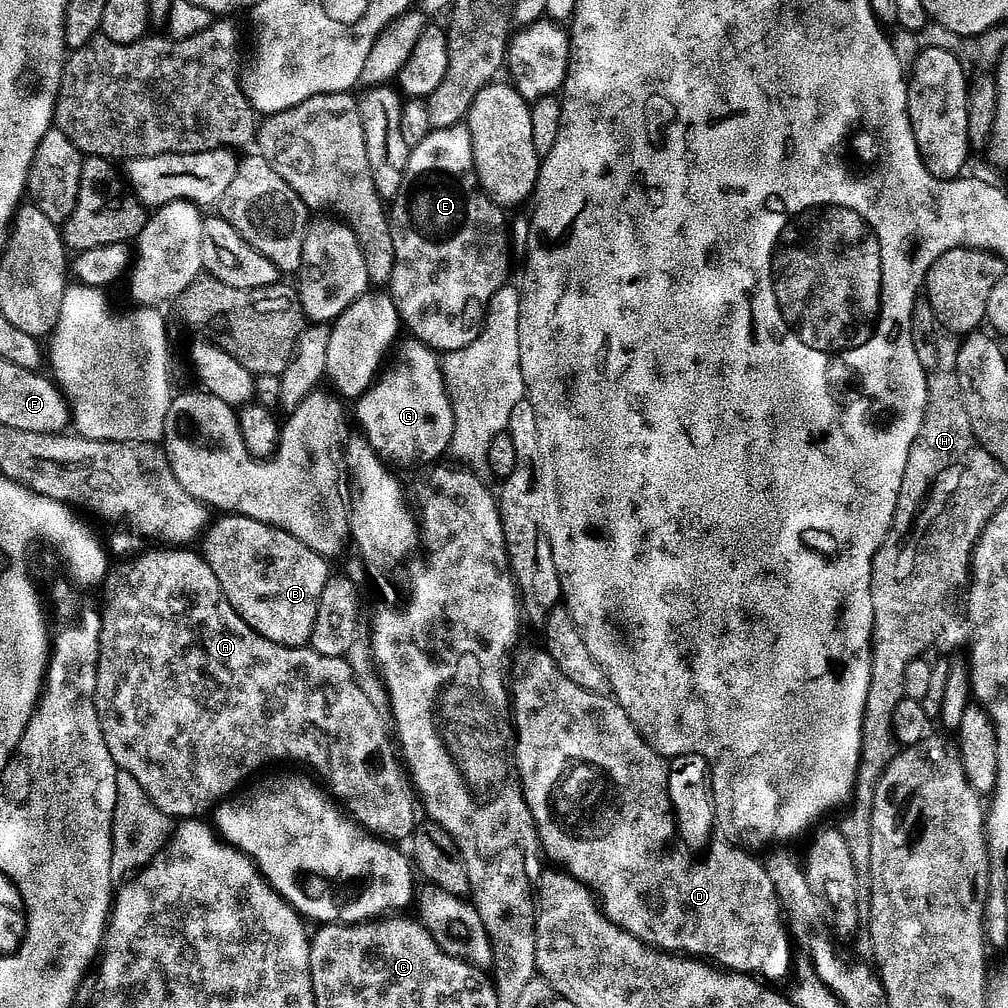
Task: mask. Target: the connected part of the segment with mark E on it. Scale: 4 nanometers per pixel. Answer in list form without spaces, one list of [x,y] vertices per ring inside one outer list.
[[[457,126],[454,128],[437,128],[435,130],[429,131],[429,133],[430,133],[429,136],[426,137],[425,140],[422,141],[421,144],[417,146],[417,148],[416,148],[416,145],[414,148],[414,176],[416,172],[416,181],[414,181],[413,184],[411,181],[410,191],[407,193],[407,196],[409,195],[408,196],[408,212],[404,212],[400,216],[400,224],[404,228],[397,227],[395,231],[393,231],[393,240],[396,246],[396,270],[393,273],[393,278],[390,283],[390,295],[393,302],[396,303],[396,309],[398,309],[400,312],[400,318],[401,318],[403,327],[407,329],[407,331],[409,328],[409,330],[412,331],[414,335],[416,335],[413,337],[415,337],[415,339],[419,341],[419,343],[422,343],[426,345],[426,347],[432,349],[433,352],[437,354],[447,354],[450,352],[457,352],[458,350],[462,350],[466,346],[470,346],[474,342],[478,342],[478,338],[484,332],[484,325],[492,311],[492,306],[493,304],[497,303],[497,301],[499,301],[501,297],[503,297],[500,295],[503,294],[504,287],[507,286],[508,279],[510,279],[512,276],[512,240],[510,237],[508,237],[508,220],[506,217],[504,217],[504,216],[507,216],[505,209],[501,208],[499,204],[494,203],[493,200],[490,199],[490,197],[488,197],[486,193],[484,193],[484,189],[481,188],[480,186],[480,175],[478,175],[476,172],[476,158],[475,158],[474,150],[472,150],[471,152],[468,152],[468,137],[472,135],[472,132],[470,131],[470,129],[467,128],[467,126]]]

